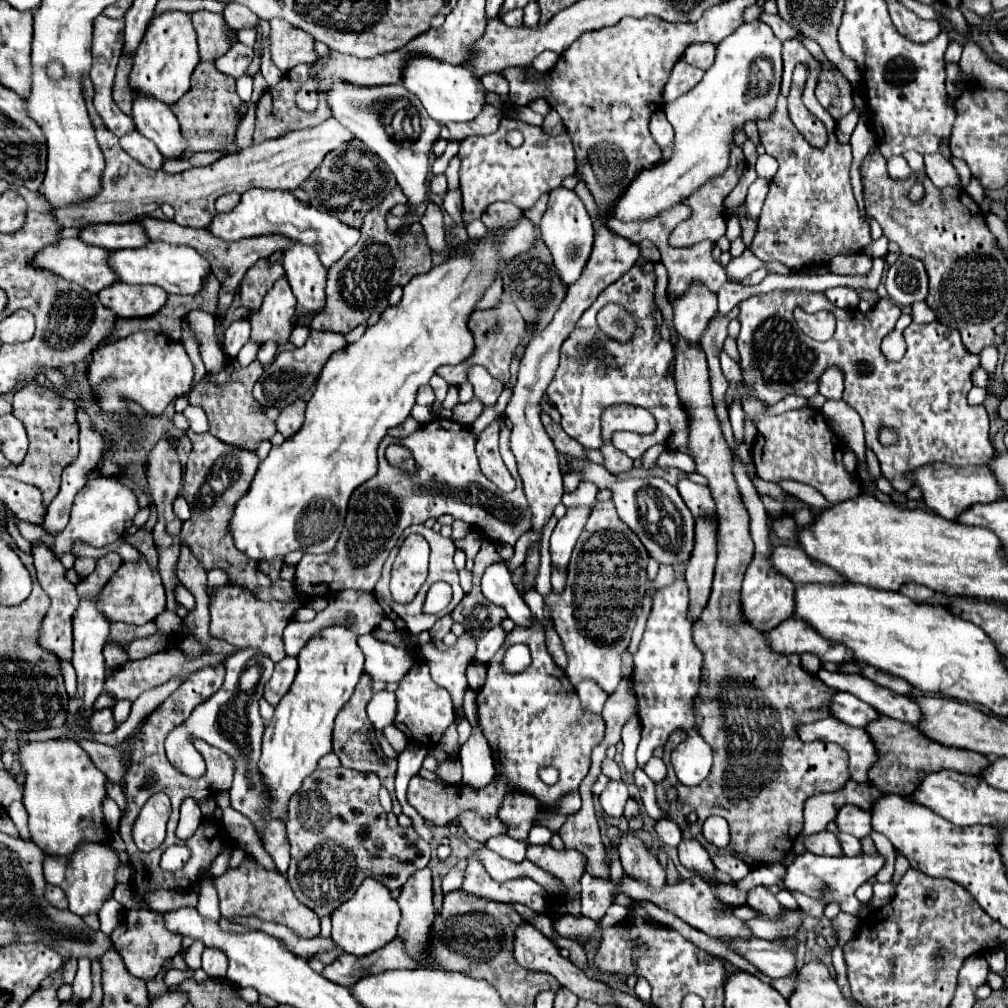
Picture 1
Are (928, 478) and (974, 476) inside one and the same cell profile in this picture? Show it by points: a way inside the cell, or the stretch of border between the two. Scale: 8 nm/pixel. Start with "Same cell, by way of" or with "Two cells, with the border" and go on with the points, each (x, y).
Same cell, by way of (951, 482)

